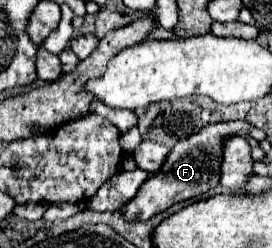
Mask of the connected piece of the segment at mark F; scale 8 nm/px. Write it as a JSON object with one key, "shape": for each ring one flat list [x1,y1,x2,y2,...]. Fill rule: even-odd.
{"shape":[[237,120,237,122,221,122,221,124,209,124,201,128,199,132,191,134,185,140,179,140,173,150,169,152,161,172,151,174,143,188,137,192,135,200,123,208,123,214,129,220,149,220,153,214,167,210,175,202,189,200,193,196,201,194,201,188,213,188,219,184,219,168,223,162,223,140,231,136,247,136,253,126,249,122]]}

